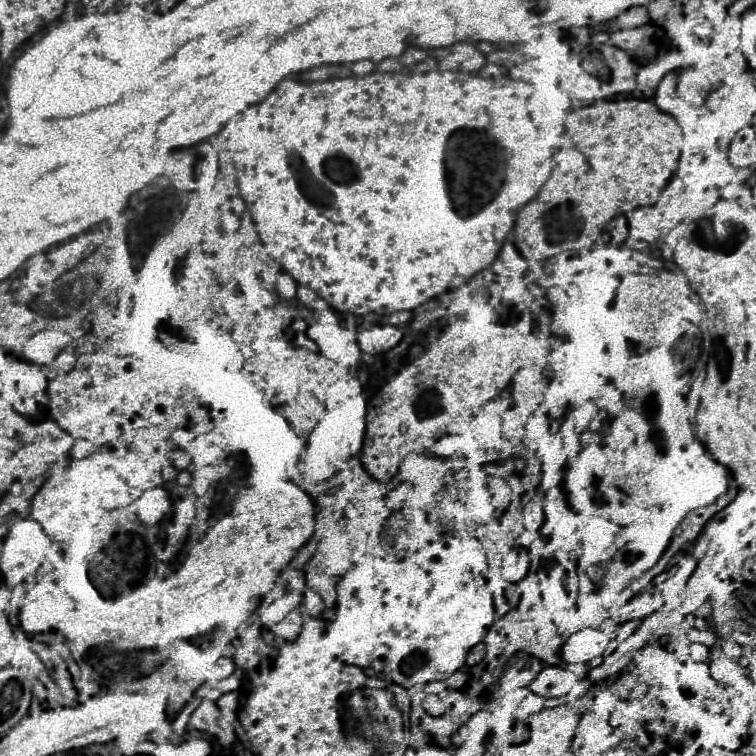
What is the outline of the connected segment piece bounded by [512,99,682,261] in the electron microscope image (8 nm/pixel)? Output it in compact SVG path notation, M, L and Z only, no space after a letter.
M614 99L594 101L574 109L566 119L566 131L554 153L554 173L544 191L522 207L516 219L514 245L524 257L550 259L562 251L574 251L594 245L602 227L616 215L636 207L654 205L674 175L680 159L680 127L668 113L662 113L650 99Z

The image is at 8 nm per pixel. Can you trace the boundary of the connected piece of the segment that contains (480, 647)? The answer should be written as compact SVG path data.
M478 643L478 645L472 647L472 653L468 653L466 665L472 669L472 667L480 665L480 663L484 661L484 657L486 657L486 645L484 645L484 643Z

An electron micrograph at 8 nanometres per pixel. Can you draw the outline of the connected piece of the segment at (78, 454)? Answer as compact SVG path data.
M76 441L76 445L72 447L72 451L68 453L70 459L84 459L94 451L94 445L90 445L88 441Z

